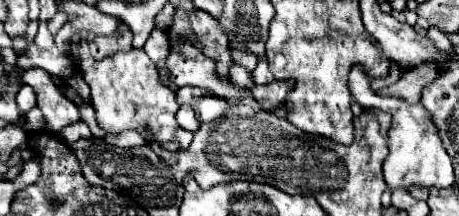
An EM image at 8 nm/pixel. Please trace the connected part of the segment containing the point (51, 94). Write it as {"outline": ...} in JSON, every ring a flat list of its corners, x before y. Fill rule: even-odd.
{"outline":[[29,68,23,72,25,84,33,86,37,92,37,106,45,116,46,126,59,131,64,126,79,120,77,106,65,98,65,94,51,82,49,72,41,68]]}

